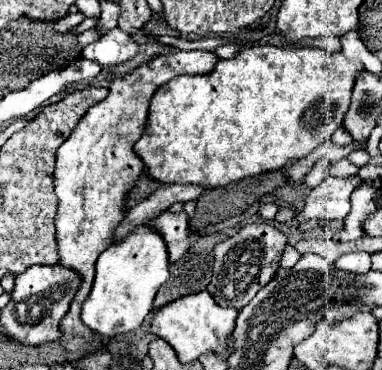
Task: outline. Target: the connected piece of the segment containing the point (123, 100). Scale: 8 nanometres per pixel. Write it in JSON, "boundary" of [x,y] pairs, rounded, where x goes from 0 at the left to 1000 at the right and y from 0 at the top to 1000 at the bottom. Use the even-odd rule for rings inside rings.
{"boundary":[[[461,135],[398,157],[340,200],[293,216],[283,232],[283,259],[215,314],[188,362],[152,400],[141,486],[147,530],[157,541],[157,568],[147,584],[152,686],[157,714],[194,724],[215,746],[215,773],[157,876],[162,935],[173,946],[220,951],[267,941],[262,914],[241,903],[241,892],[230,892],[209,865],[209,832],[241,778],[251,703],[262,681],[283,670],[298,616],[330,578],[330,524],[351,508],[361,476],[377,465],[377,438],[356,422],[351,389],[387,341],[387,286],[403,249],[471,200],[545,200],[560,189],[565,168],[571,151],[550,135]]]}

